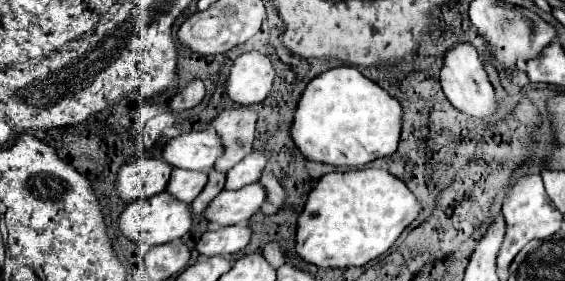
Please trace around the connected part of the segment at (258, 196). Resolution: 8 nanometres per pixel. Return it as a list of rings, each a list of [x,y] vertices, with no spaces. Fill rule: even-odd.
[[[261,183],[245,185],[239,191],[221,191],[207,207],[205,217],[223,227],[247,223],[255,213],[261,211],[265,199],[267,191]]]

